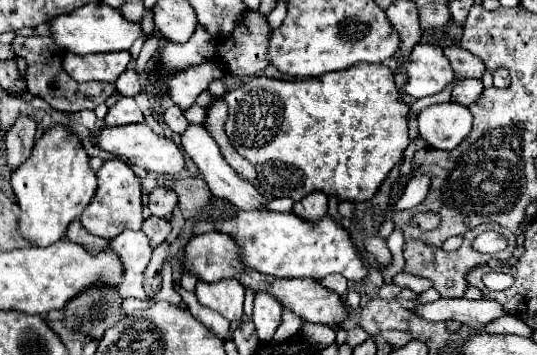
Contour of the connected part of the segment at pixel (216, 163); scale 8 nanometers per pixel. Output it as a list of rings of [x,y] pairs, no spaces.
[[[188,123],[186,131],[182,133],[182,149],[198,165],[198,169],[204,175],[204,181],[208,183],[208,189],[212,191],[214,197],[224,199],[224,201],[228,201],[228,203],[236,205],[238,209],[244,209],[244,211],[252,211],[252,209],[260,209],[262,211],[264,209],[264,203],[266,203],[264,195],[252,183],[248,183],[246,179],[242,179],[240,175],[236,175],[232,171],[232,167],[220,155],[220,149],[218,149],[216,141],[212,139],[212,135],[206,131],[204,125],[192,125],[192,123]]]

